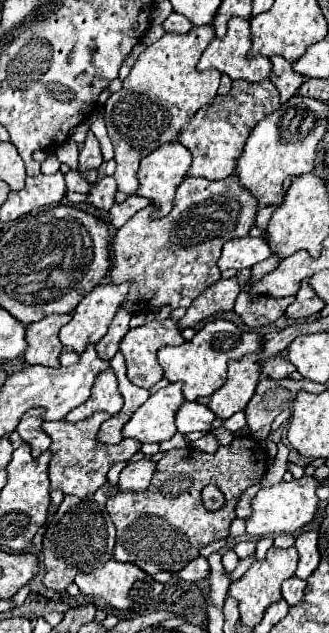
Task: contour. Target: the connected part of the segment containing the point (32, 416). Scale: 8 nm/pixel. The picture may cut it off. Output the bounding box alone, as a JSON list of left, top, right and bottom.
[17,409,51,457]

